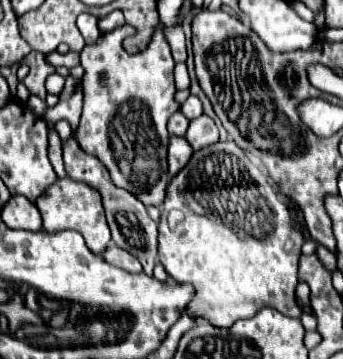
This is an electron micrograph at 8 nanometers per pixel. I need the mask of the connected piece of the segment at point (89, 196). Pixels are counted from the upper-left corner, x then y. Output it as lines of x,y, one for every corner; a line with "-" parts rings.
69,177
55,181
41,197
37,197
37,207
43,215
43,229
49,233
57,233
63,229
73,229
79,231
85,241
87,247
93,253
103,253
103,249
107,247
111,235
109,235
109,227
105,221
105,213
103,213
103,205
101,205
101,195
89,187
87,183
81,181
73,181

